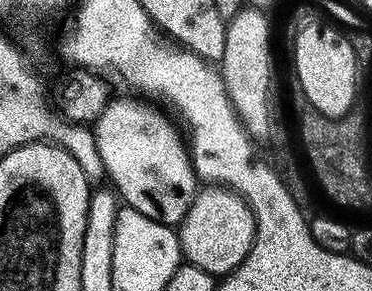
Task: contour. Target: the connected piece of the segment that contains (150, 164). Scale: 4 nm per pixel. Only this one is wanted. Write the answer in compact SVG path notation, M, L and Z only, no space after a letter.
M118 97L111 98L110 102L106 104L104 111L100 113L97 123L93 124L92 127L94 137L96 139L96 149L100 151L100 161L102 161L106 166L106 179L109 180L109 182L114 182L114 184L112 184L113 190L125 206L136 209L140 213L144 213L144 217L152 217L152 221L160 221L165 225L165 227L177 228L178 224L181 223L182 218L188 213L188 209L192 205L195 194L200 187L199 180L194 174L194 165L190 161L190 153L187 144L184 142L183 132L179 130L177 126L174 128L173 125L157 111L159 108L155 106L153 102L139 101L134 97L126 98L130 99L118 99Z

